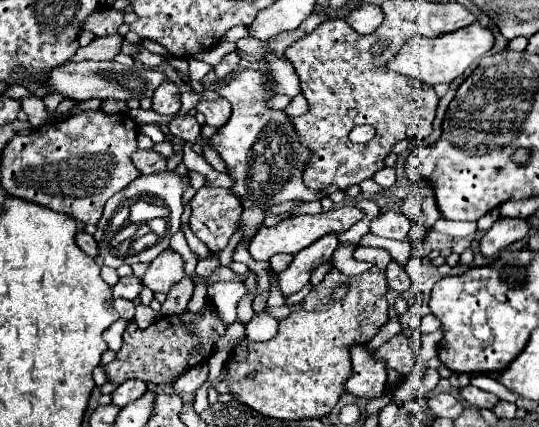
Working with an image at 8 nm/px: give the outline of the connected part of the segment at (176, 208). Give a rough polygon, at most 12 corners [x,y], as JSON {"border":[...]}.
{"border":[[175,170],[143,174],[121,194],[159,196],[173,216],[181,226],[183,192],[189,176]]}

